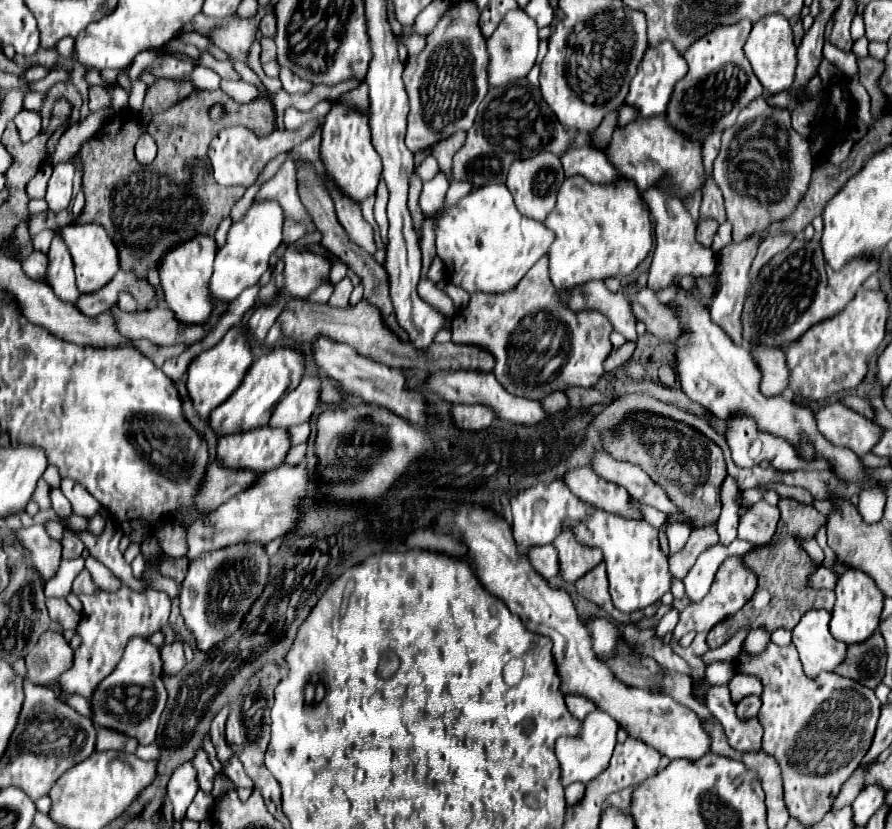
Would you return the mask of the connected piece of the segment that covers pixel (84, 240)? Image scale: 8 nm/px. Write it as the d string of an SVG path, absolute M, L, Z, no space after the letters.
M70 224L62 228L62 238L72 254L74 260L74 272L76 272L76 284L80 292L96 292L104 284L112 280L112 276L120 268L118 260L118 248L114 248L114 240L110 240L108 232L98 224Z

